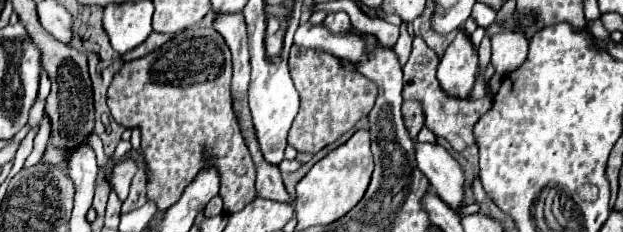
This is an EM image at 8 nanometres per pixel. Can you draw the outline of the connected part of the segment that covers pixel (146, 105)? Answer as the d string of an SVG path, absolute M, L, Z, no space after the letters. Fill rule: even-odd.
M188 28L184 32L178 32L170 42L166 42L156 52L150 52L144 58L126 62L122 70L114 76L108 90L108 108L112 112L112 118L118 124L126 128L134 128L134 126L142 128L142 152L148 166L146 198L148 202L156 202L156 206L162 212L168 210L180 198L182 190L194 180L194 176L202 168L204 148L212 156L216 156L216 166L222 178L220 196L224 200L226 214L240 212L246 204L250 204L256 198L254 162L244 144L236 114L232 110L230 78L232 78L230 50L224 44L224 38L214 28ZM186 58L202 58L202 60L192 62L192 66L186 70Z

